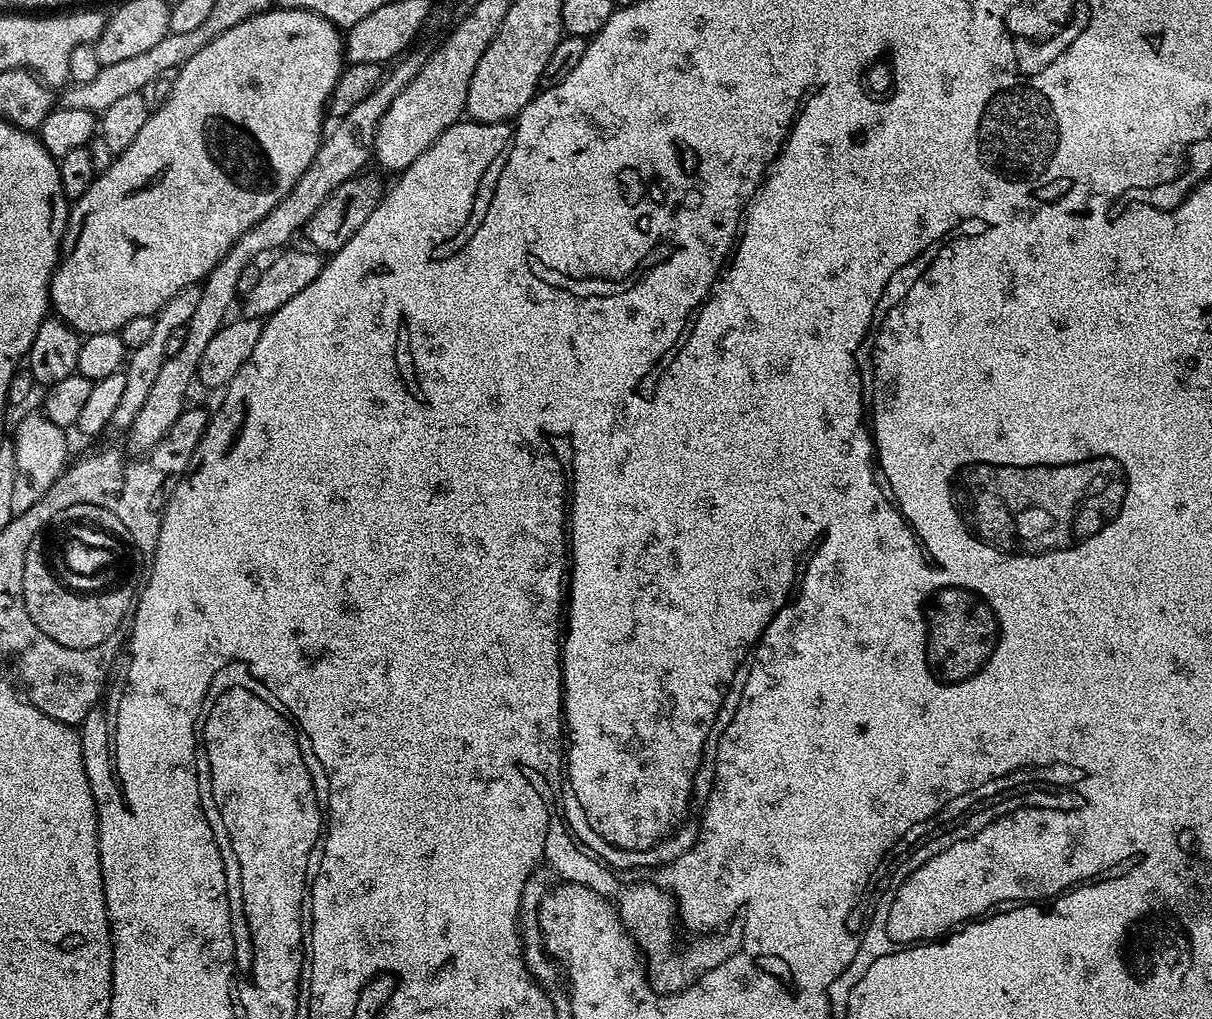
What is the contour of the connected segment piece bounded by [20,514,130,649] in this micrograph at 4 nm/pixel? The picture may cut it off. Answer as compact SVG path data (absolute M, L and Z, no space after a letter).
M54 514L50 522L38 534L28 540L28 548L24 548L24 572L20 572L20 604L24 604L24 616L32 620L32 628L36 632L50 634L50 638L60 644L70 644L72 649L89 649L91 646L117 644L121 649L125 647L130 635L126 621L130 613L125 608L112 610L110 606L102 606L100 598L96 598L96 586L76 586L76 578L90 578L76 572L66 562L68 544L82 542L88 538L90 530L86 522L78 518L60 518Z

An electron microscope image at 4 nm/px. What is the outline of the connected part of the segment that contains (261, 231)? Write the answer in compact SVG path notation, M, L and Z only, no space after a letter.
M409 51L403 58L397 59L394 64L396 69L389 76L387 73L374 91L368 94L362 102L358 102L342 120L333 125L334 130L331 129L327 133L318 154L315 155L314 162L307 168L298 183L291 188L290 194L274 210L270 210L270 214L260 219L246 234L240 236L231 250L216 264L211 274L206 276L200 284L202 298L198 301L197 308L194 309L194 318L190 318L190 322L184 328L182 347L178 350L178 354L165 359L162 370L158 370L158 378L146 397L146 403L142 406L142 410L138 410L138 418L134 418L134 422L126 429L128 444L136 451L133 453L146 454L155 444L162 442L170 426L174 426L174 422L178 422L178 418L184 413L186 407L184 395L191 390L192 380L194 384L197 379L202 354L206 354L206 345L210 343L210 338L214 338L216 332L224 327L229 319L228 307L236 299L238 300L238 281L242 273L251 267L251 259L264 252L270 254L279 251L289 245L286 243L295 233L297 235L303 229L314 212L322 206L322 202L342 182L359 175L365 169L363 167L368 160L371 161L375 153L377 130L380 128L382 116L390 108L390 102L394 102L394 98L398 98L398 94L402 94L402 90L410 86L418 70L422 70L426 56L425 53L416 51Z

